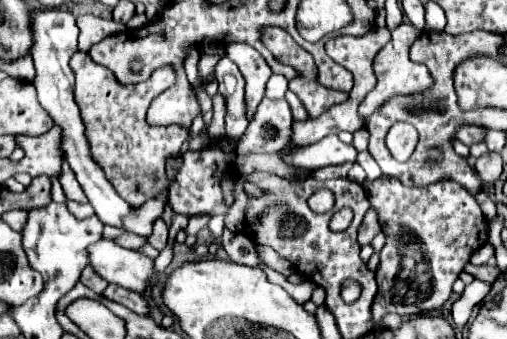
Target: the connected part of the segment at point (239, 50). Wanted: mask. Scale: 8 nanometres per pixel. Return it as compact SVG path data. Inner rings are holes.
M228 44L226 56L240 68L240 72L246 80L246 104L248 104L248 114L252 120L258 104L264 98L266 82L272 76L272 70L262 60L262 56L246 44Z

